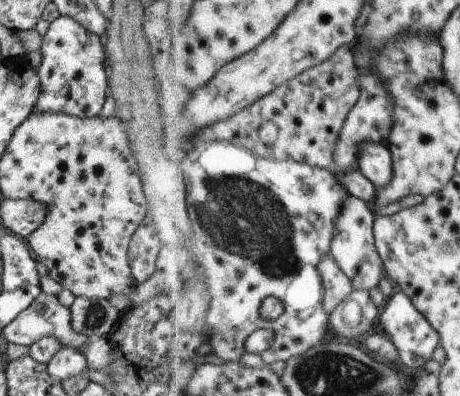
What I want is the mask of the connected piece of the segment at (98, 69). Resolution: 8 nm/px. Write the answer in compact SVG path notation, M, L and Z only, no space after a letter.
M60 16L50 24L43 36L40 53L42 63L35 68L40 79L40 97L34 105L37 113L67 113L68 115L93 118L100 115L108 95L109 68L104 65L104 40L86 31L78 21Z

